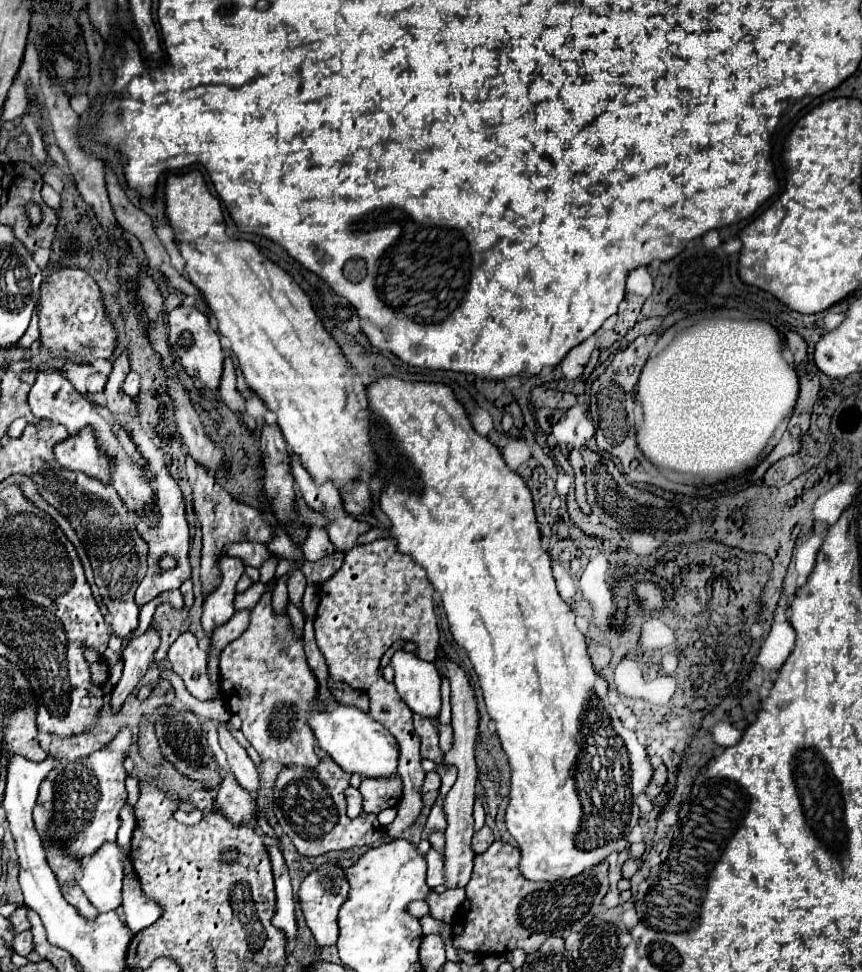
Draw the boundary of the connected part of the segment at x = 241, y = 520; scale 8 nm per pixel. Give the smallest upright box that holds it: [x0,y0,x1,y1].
[193,466,273,596]

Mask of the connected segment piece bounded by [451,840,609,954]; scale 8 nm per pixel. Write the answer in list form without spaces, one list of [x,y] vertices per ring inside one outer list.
[[[495,840],[483,854],[477,854],[473,860],[473,876],[469,884],[465,886],[467,900],[455,912],[455,918],[451,922],[453,948],[473,952],[473,954],[477,952],[479,954],[507,954],[513,948],[521,948],[527,954],[531,954],[549,936],[567,938],[567,934],[573,928],[583,928],[593,918],[593,908],[601,904],[603,896],[607,894],[607,888],[609,888],[607,860],[603,860],[599,866],[593,866],[593,870],[585,870],[583,874],[569,878],[569,880],[529,882],[517,872],[517,848],[501,840]]]

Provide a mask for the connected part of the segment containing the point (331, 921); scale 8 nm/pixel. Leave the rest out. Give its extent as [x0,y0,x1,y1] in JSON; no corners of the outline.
[297,862,349,946]

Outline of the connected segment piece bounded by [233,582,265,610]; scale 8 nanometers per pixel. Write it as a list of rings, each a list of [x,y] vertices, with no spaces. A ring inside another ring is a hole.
[[[257,582],[257,584],[253,584],[251,588],[247,588],[245,592],[235,594],[235,602],[233,602],[233,604],[235,604],[235,608],[237,608],[237,610],[251,610],[251,608],[259,602],[261,594],[265,592],[263,588],[265,588],[265,584]]]

